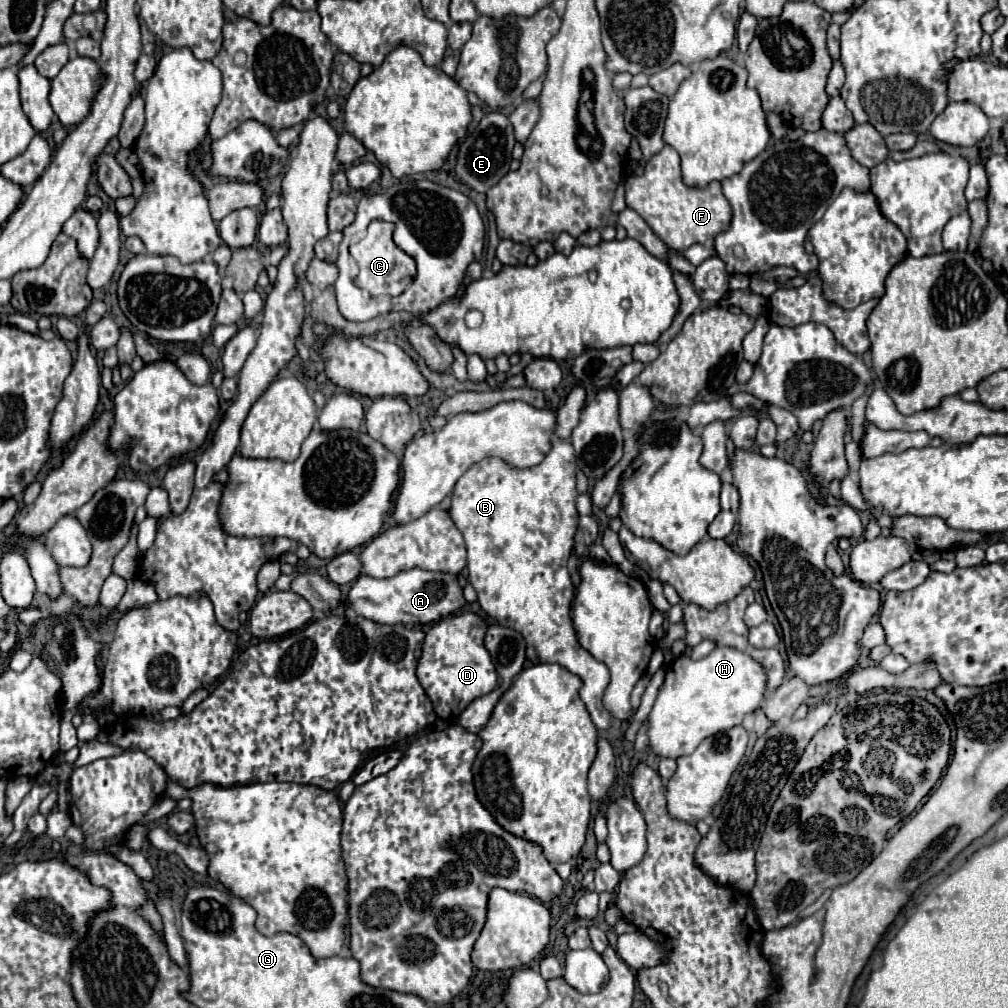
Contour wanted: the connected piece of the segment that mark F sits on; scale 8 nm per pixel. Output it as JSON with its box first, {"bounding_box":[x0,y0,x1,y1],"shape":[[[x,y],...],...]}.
{"bounding_box":[626,146,732,252],"shape":[[[664,146],[660,154],[652,156],[642,176],[626,180],[626,204],[636,210],[654,234],[676,252],[684,252],[692,244],[704,244],[720,232],[730,228],[732,208],[722,194],[720,182],[710,182],[706,188],[688,188],[680,174],[680,156],[674,148]]]}

